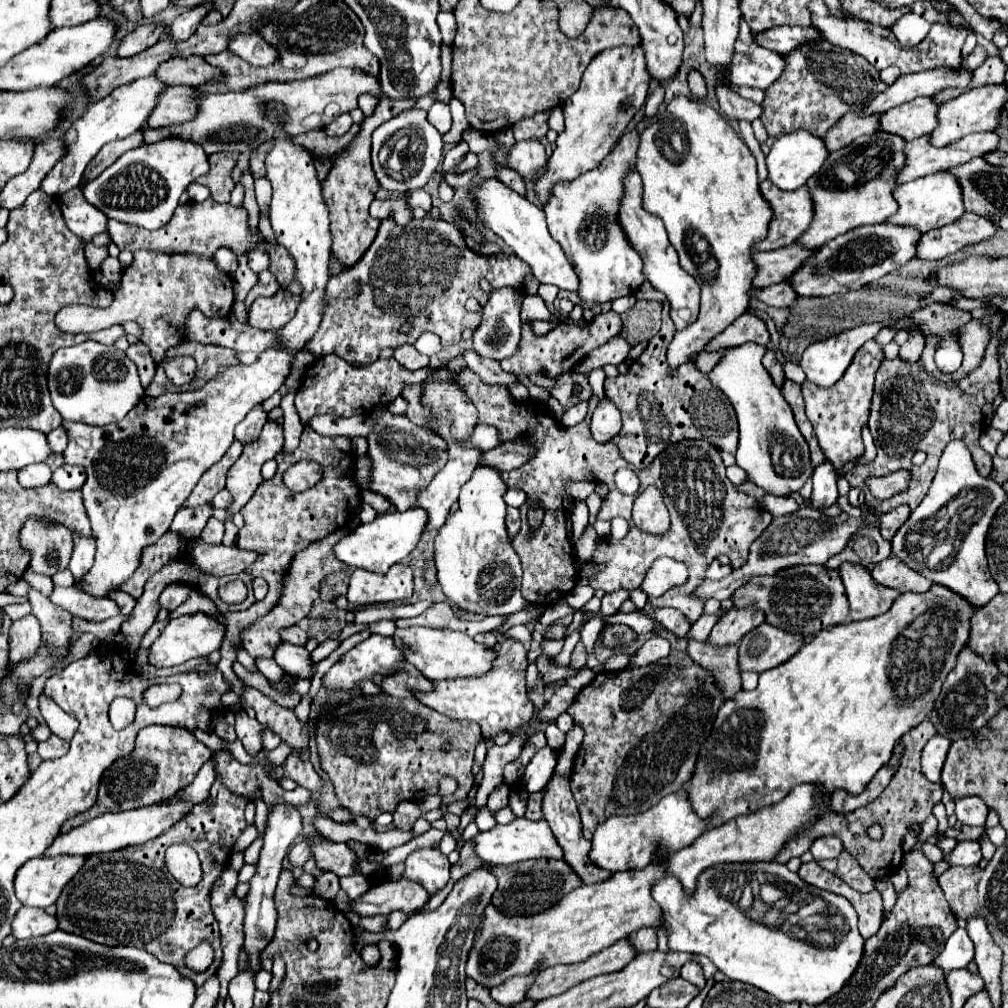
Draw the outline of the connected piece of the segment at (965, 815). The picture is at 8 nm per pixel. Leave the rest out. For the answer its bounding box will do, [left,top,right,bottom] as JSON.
[956,797,988,827]

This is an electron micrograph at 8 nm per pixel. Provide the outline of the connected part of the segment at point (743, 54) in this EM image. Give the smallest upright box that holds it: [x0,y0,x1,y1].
[728,41,786,91]

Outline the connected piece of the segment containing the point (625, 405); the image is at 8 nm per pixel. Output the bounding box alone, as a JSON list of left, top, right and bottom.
[604,301,738,469]

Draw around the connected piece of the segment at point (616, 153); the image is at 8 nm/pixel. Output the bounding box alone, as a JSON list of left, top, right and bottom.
[544,129,644,303]

